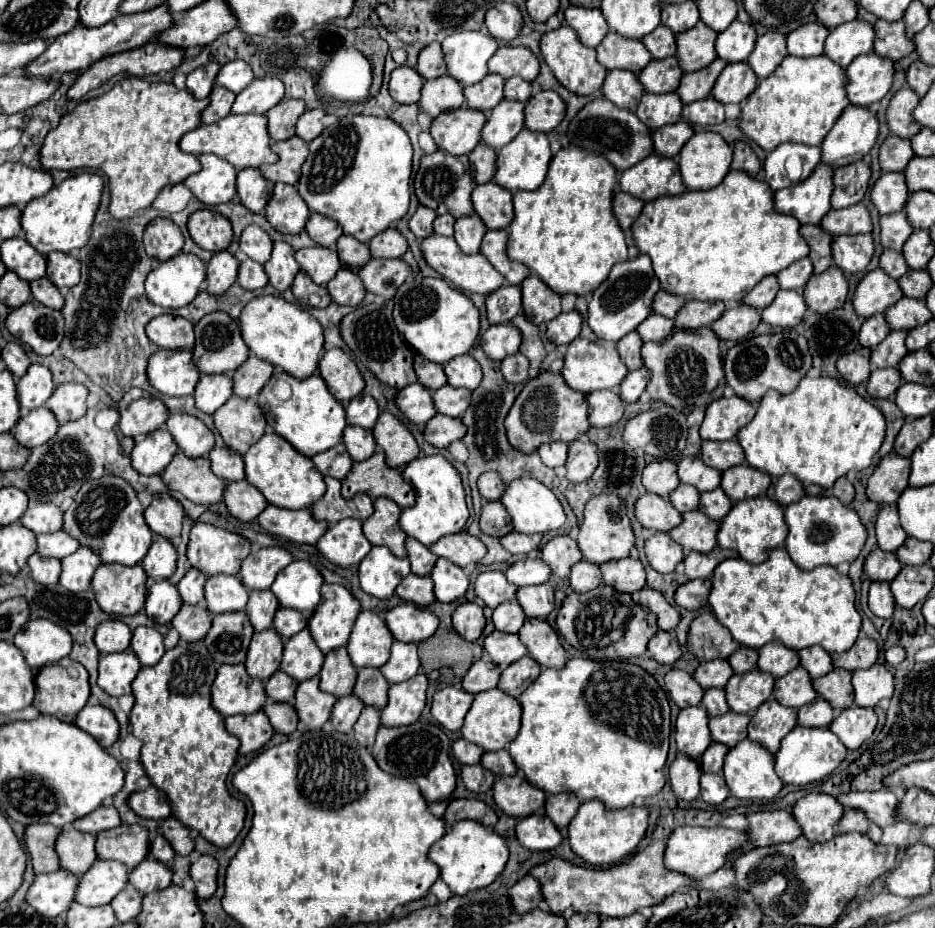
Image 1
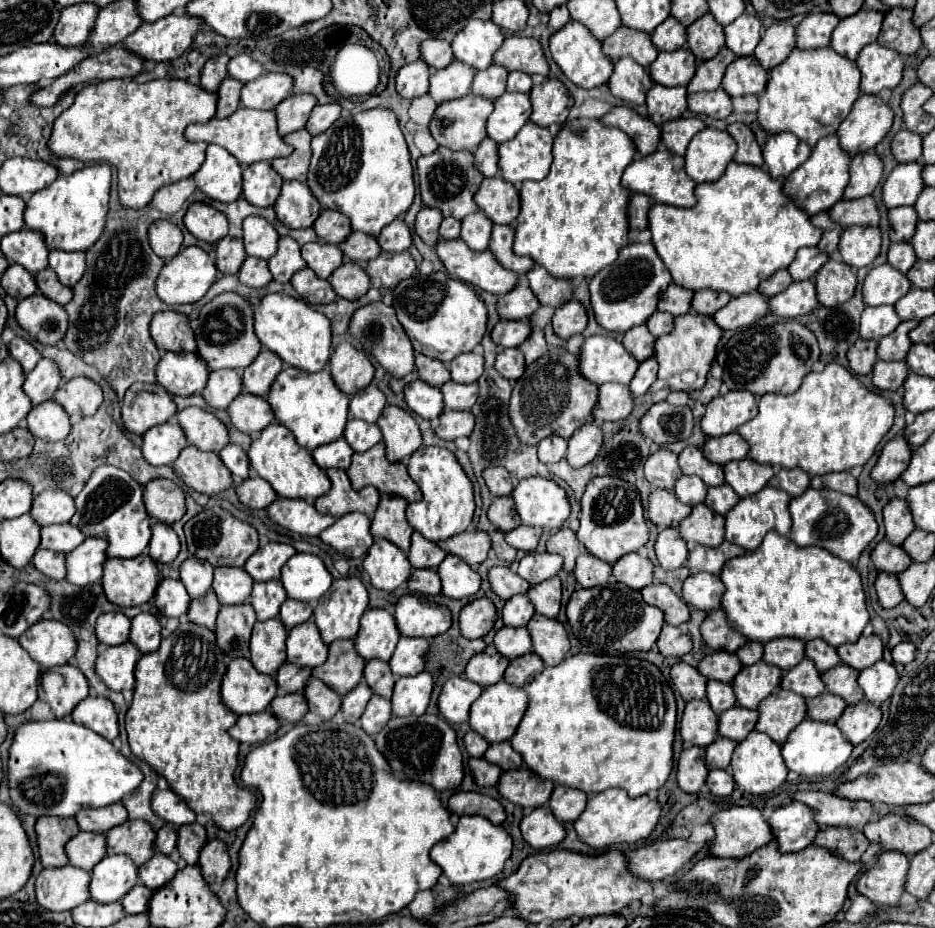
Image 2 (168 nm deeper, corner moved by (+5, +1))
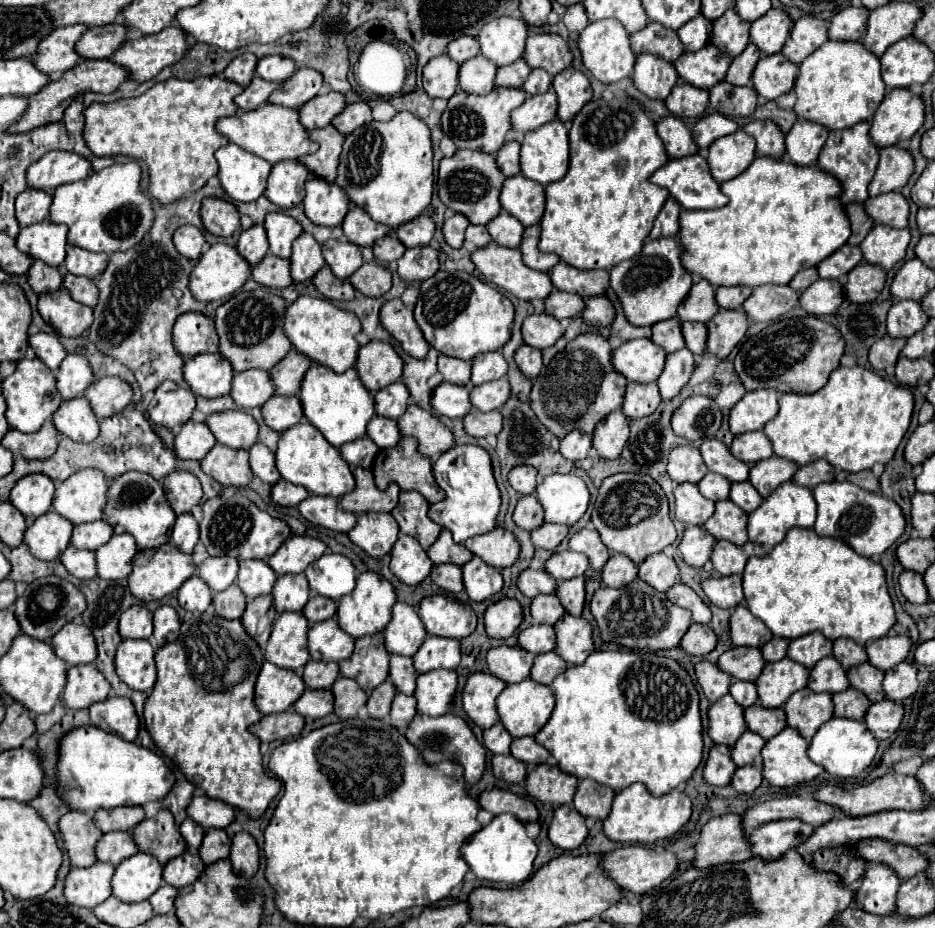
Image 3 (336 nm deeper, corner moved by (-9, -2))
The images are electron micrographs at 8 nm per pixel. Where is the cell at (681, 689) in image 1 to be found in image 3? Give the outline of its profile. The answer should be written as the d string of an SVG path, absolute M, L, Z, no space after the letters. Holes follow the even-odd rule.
M700 660L696 664L696 676L698 676L698 684L702 686L702 690L710 702L716 702L724 694L728 694L730 684L732 684L732 676L722 672L716 664L712 664L708 660Z

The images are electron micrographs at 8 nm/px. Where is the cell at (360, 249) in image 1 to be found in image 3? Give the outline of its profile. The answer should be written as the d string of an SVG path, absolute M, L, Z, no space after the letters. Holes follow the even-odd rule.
M386 236L384 240L378 240L376 244L374 244L374 254L376 254L376 258L380 260L380 262L396 262L402 254L406 252L406 246L404 244L400 244L400 240L396 238L396 236Z

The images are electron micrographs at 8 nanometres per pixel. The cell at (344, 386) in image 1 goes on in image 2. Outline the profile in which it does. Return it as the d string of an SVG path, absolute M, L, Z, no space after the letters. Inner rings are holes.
M340 343L330 357L330 375L342 393L354 395L370 385L374 367L366 355L356 351L350 343Z

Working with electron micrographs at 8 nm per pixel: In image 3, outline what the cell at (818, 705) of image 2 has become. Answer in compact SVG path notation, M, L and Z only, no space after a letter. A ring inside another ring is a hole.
M848 688L844 692L834 694L834 716L862 720L868 706L870 706L870 700L864 696L864 692L856 688Z

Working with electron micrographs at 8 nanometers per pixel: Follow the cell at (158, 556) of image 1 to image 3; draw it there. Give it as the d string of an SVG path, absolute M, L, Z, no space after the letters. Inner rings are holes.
M180 514L172 528L172 542L182 552L192 552L198 538L200 538L200 530L198 530L196 518L192 514Z

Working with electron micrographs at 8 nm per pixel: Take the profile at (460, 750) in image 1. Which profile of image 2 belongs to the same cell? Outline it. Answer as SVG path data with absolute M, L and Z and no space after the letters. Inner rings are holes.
M470 731L470 733L464 735L464 747L466 747L470 757L484 757L484 753L488 749L488 743L486 743L484 737L480 737L478 733Z

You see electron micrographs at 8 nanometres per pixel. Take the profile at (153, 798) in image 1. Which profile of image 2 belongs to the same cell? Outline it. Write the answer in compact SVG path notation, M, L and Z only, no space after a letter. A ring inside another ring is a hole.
M156 789L154 795L152 795L152 801L150 801L150 807L166 823L186 825L186 823L194 823L196 821L196 815L190 813L190 809L182 801L182 797L178 797L170 789L166 789L166 791Z

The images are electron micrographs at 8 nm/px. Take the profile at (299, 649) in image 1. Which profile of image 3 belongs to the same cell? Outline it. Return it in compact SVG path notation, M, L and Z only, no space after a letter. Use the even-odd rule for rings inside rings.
M334 618L314 624L308 632L310 640L310 656L312 660L324 662L340 662L352 656L354 652L354 638L348 636Z

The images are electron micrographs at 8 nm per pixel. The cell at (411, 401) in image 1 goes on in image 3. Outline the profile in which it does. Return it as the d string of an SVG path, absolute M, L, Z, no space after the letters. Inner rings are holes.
M442 382L432 394L432 408L448 418L464 418L472 410L468 386Z

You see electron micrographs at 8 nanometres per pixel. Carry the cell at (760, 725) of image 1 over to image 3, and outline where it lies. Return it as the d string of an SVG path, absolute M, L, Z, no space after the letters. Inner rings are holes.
M802 688L788 698L784 704L788 724L798 728L800 734L810 740L816 730L834 716L834 704L830 692L810 692L810 688Z

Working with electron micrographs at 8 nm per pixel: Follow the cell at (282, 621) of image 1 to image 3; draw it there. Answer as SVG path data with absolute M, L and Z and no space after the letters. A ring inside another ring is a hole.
M312 596L304 608L304 616L308 618L310 624L330 620L336 614L336 602L334 600L324 600L324 596Z

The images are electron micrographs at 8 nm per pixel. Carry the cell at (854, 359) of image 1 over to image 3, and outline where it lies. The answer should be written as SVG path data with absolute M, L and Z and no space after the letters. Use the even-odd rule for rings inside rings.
M884 336L880 338L876 344L872 344L868 360L872 364L874 370L884 370L888 366L894 366L896 360L900 358L900 352L906 344L906 338L892 338L892 336Z

